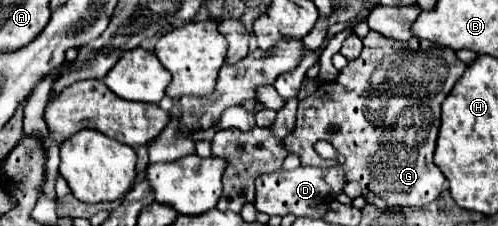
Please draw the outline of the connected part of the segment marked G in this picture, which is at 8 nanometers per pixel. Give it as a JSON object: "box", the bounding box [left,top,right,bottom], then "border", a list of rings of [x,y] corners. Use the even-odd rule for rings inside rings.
{"box":[282,30,464,210],"border":[[[370,30],[360,58],[348,62],[336,80],[322,82],[312,96],[298,102],[296,128],[282,140],[284,148],[296,154],[302,166],[340,166],[348,182],[358,182],[366,202],[378,210],[398,202],[400,206],[430,204],[440,196],[446,180],[432,162],[440,104],[464,68],[454,50],[418,38],[396,42]],[[376,70],[382,70],[382,80],[374,78]],[[318,140],[332,142],[340,158],[322,160],[314,150]]]}

